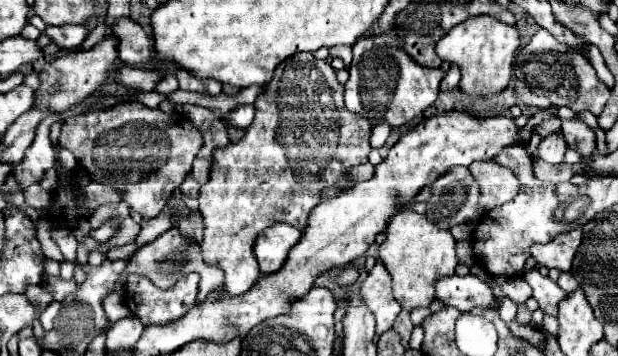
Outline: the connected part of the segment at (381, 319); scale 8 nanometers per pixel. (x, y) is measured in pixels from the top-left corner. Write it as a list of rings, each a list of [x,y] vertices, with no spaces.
[[[378,261],[360,287],[360,295],[368,301],[370,311],[376,315],[376,329],[390,329],[402,305],[392,295],[392,279],[386,267]]]

